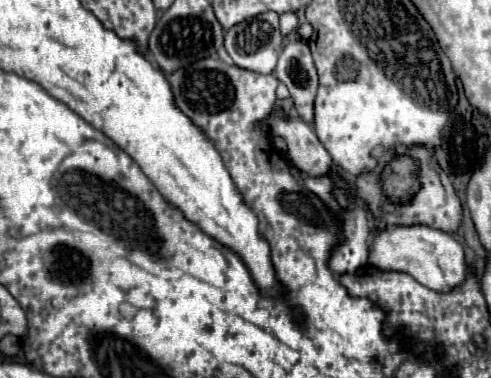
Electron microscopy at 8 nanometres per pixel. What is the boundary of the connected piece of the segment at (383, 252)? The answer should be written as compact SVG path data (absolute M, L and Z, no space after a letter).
M426 225L382 229L370 245L368 261L370 261L370 265L374 265L382 271L408 273L420 285L424 285L432 291L440 291L440 293L448 293L454 287L462 285L470 273L466 259L464 259L464 247L452 235L426 227Z

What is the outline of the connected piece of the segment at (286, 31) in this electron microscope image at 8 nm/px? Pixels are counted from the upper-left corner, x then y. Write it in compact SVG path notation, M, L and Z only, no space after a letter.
M296 13L280 15L280 31L282 31L284 37L290 35L292 31L296 31L296 29L298 29L298 15Z

